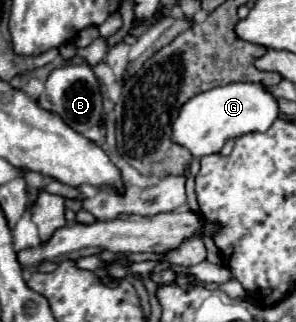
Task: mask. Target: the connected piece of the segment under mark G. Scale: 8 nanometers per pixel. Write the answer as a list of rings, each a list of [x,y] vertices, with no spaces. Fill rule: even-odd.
[[[226,84],[220,88],[212,88],[208,92],[196,94],[182,108],[178,118],[172,124],[172,142],[186,146],[192,154],[190,177],[186,181],[187,202],[193,212],[202,214],[195,193],[195,175],[198,164],[208,154],[218,154],[228,140],[236,140],[248,132],[266,132],[272,122],[278,118],[276,98],[266,92],[264,84]]]

